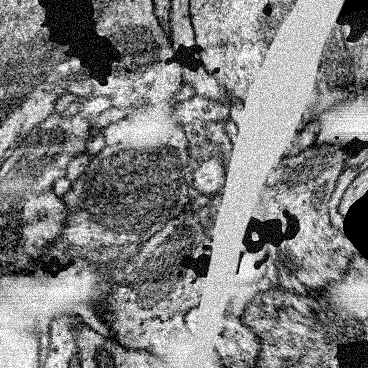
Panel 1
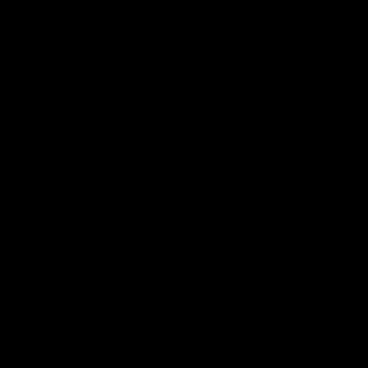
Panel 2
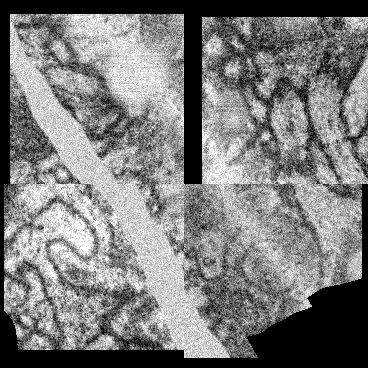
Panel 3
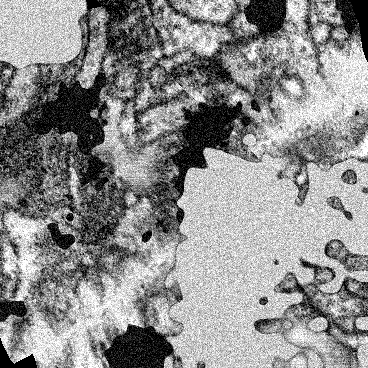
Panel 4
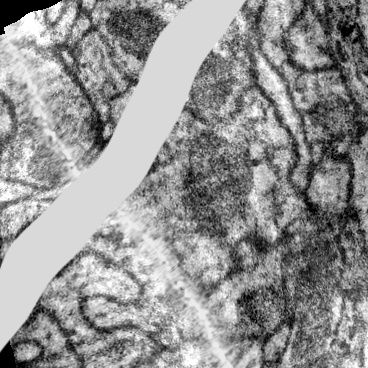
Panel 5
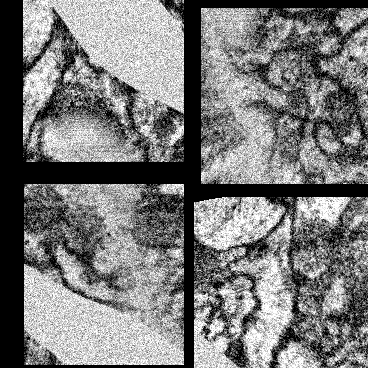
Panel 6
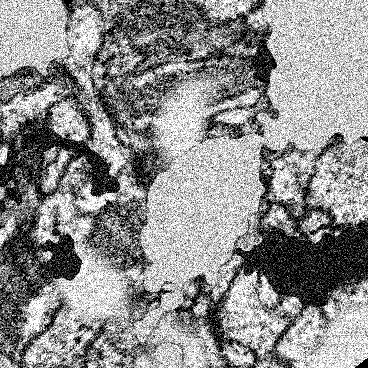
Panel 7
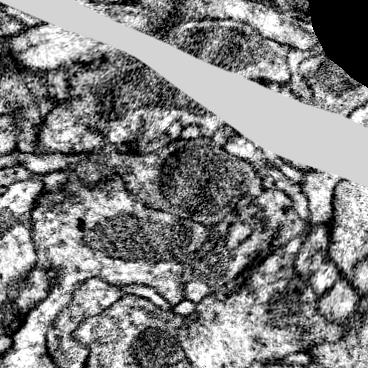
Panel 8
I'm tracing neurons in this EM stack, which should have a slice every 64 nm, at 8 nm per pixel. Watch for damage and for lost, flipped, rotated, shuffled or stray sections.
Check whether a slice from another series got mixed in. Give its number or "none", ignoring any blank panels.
none

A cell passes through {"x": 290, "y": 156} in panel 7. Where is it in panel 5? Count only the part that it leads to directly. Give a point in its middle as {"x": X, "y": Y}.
{"x": 201, "y": 365}

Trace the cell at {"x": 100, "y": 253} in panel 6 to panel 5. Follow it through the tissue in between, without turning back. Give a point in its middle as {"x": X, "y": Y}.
{"x": 107, "y": 131}

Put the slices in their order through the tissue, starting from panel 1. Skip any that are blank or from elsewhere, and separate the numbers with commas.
1, 8, 4, 7, 5, 3, 6

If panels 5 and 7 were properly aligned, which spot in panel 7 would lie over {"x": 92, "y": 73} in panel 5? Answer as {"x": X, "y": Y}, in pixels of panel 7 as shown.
{"x": 72, "y": 341}

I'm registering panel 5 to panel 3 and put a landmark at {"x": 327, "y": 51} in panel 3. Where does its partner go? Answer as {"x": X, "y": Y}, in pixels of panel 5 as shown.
{"x": 367, "y": 137}

